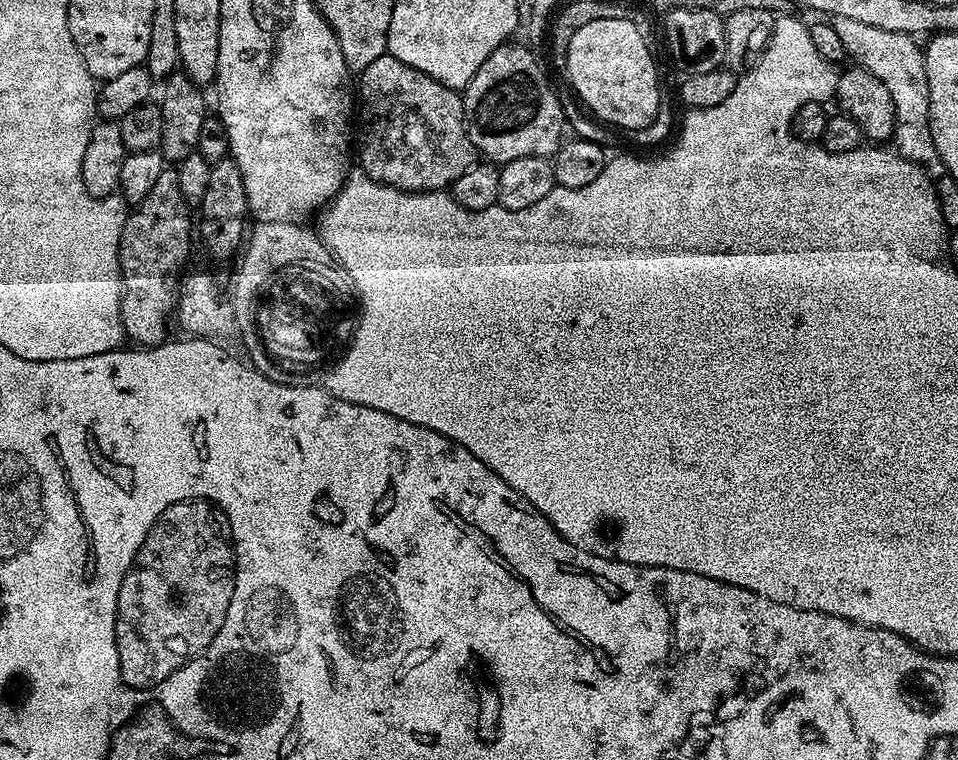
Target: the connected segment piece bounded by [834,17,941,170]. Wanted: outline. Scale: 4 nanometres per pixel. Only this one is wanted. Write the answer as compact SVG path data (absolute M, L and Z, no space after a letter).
M840 18L835 21L834 27L838 32L838 38L842 38L842 46L849 57L852 56L859 67L865 68L870 74L883 83L890 92L890 98L894 104L894 130L891 135L896 139L895 151L905 156L910 162L914 162L925 170L939 169L941 167L940 155L932 141L930 134L930 86L926 82L926 66L924 65L924 48L916 45L915 35L906 33L894 33L891 30L882 30L877 26L868 26L863 22L856 22L851 18Z

